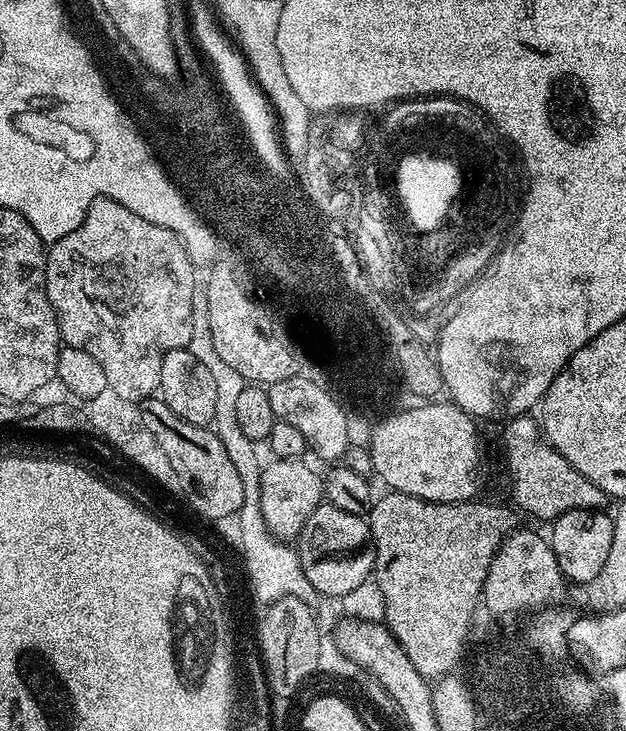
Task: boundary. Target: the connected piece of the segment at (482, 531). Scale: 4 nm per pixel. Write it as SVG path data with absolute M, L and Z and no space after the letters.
M391 490L383 493L385 496L375 501L372 511L367 513L366 519L368 525L372 528L372 542L376 549L376 557L379 559L380 584L383 585L384 595L388 602L388 621L386 627L392 632L392 636L402 646L404 653L410 658L412 667L419 670L421 676L425 678L444 678L460 664L460 659L465 659L466 649L469 647L471 634L471 619L478 614L478 609L482 604L484 595L484 583L486 574L490 570L491 562L495 558L492 554L493 548L505 547L506 541L513 532L517 531L516 524L517 513L513 511L507 503L504 504L480 504L479 499L464 500L461 504L435 504L422 498L414 498L410 494L402 494Z

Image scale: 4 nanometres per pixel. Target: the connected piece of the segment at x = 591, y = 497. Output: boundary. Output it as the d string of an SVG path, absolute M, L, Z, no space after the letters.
M531 415L513 416L504 426L504 464L508 467L508 480L512 483L511 503L521 513L524 511L536 520L551 522L570 510L605 507L604 492L594 486L590 478L578 474L562 454L552 449L542 435L541 425Z

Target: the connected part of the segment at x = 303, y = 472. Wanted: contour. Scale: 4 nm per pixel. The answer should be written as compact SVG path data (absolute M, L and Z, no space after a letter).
M301 458L298 460L278 460L273 459L272 464L265 463L263 465L261 474L260 474L260 509L264 515L264 520L268 524L268 529L272 532L272 535L276 537L277 540L282 540L285 542L292 542L299 537L301 530L306 526L306 518L310 518L310 514L314 514L314 510L322 503L322 497L324 494L324 481L322 479L321 473L318 471L315 472L310 465L307 464L307 459Z

